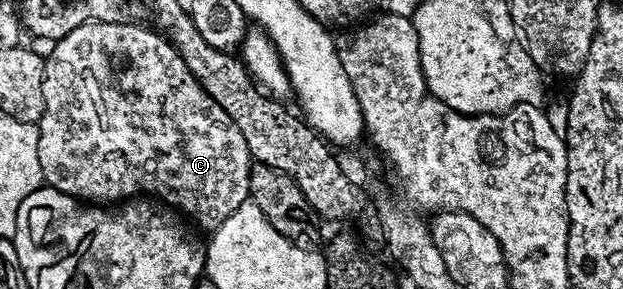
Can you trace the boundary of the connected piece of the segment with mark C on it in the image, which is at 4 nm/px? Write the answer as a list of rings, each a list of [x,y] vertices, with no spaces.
[[[117,20],[86,22],[49,47],[50,55],[47,53],[44,58],[44,116],[36,123],[42,181],[47,186],[90,204],[118,204],[138,195],[153,196],[177,208],[191,223],[199,222],[206,232],[213,232],[220,224],[224,224],[224,220],[228,220],[232,212],[236,212],[236,208],[240,208],[240,204],[249,199],[252,165],[250,149],[244,140],[244,132],[236,128],[232,116],[228,116],[228,112],[224,112],[224,108],[220,108],[220,104],[216,104],[216,100],[212,100],[212,96],[198,83],[182,55],[175,50],[173,42],[163,37],[157,29],[154,30],[129,26],[128,23]]]

